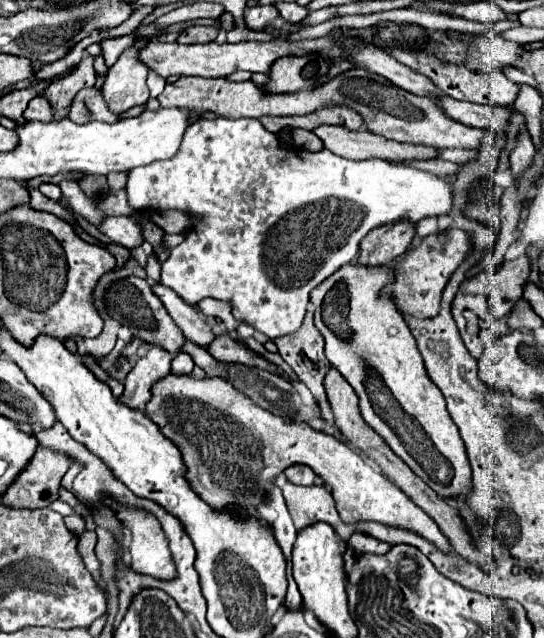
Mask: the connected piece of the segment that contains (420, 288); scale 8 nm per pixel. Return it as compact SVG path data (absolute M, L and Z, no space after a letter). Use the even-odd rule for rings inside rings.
M445 230L445 232L429 234L403 256L401 264L395 268L395 284L387 286L383 292L395 296L397 306L403 314L411 314L419 318L435 316L439 312L441 292L449 276L465 258L467 250L469 250L469 238L463 230Z

